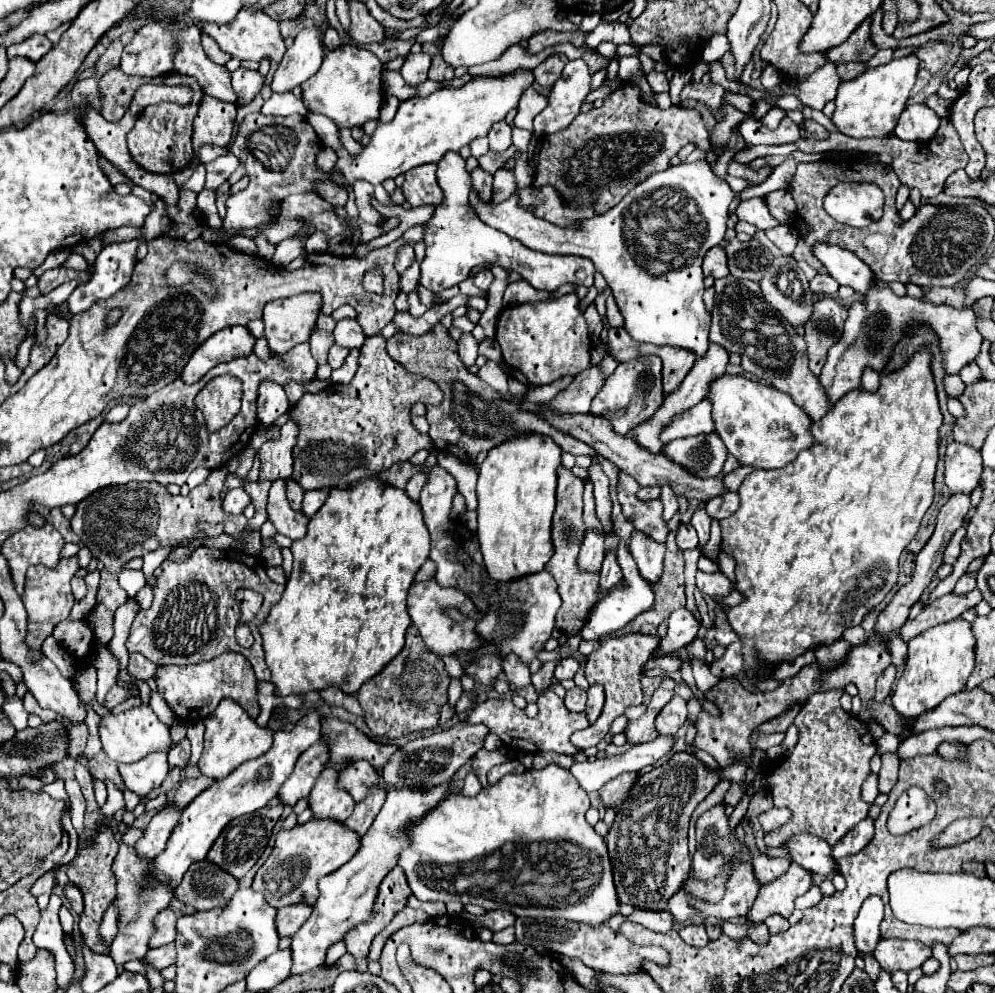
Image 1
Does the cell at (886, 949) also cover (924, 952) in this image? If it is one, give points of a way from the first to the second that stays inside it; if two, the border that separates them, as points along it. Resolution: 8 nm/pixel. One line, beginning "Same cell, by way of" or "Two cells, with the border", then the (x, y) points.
Same cell, by way of (912, 961)

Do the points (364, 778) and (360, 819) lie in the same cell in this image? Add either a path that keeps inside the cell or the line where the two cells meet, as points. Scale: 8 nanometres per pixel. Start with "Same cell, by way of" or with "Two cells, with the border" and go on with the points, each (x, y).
Two cells, with the border (355, 802), (363, 801), (375, 784), (383, 783)

